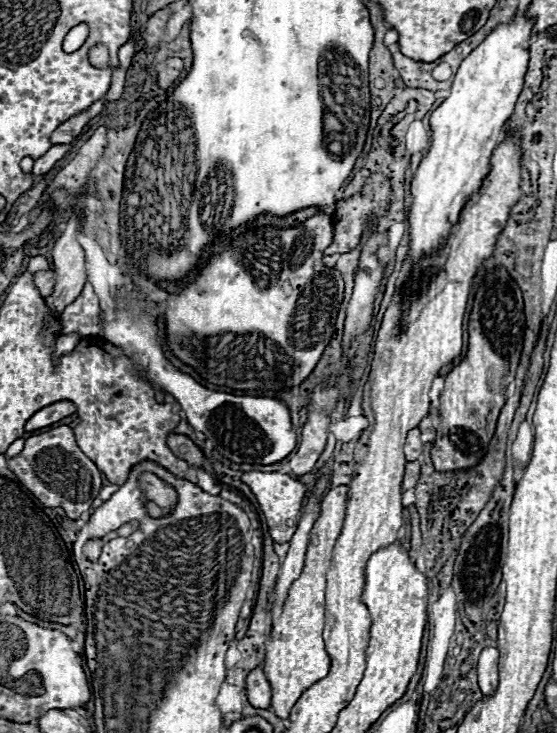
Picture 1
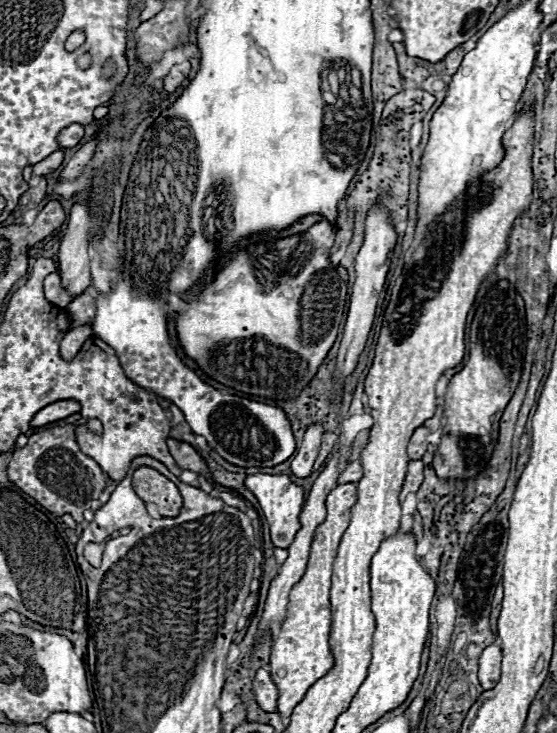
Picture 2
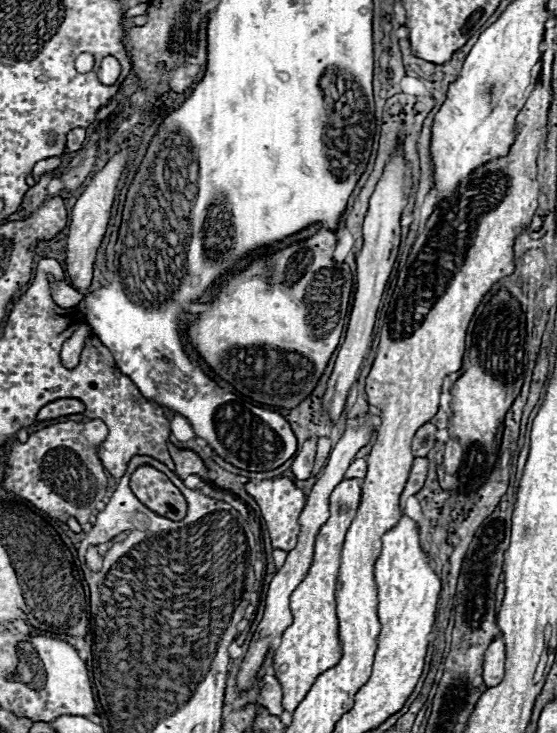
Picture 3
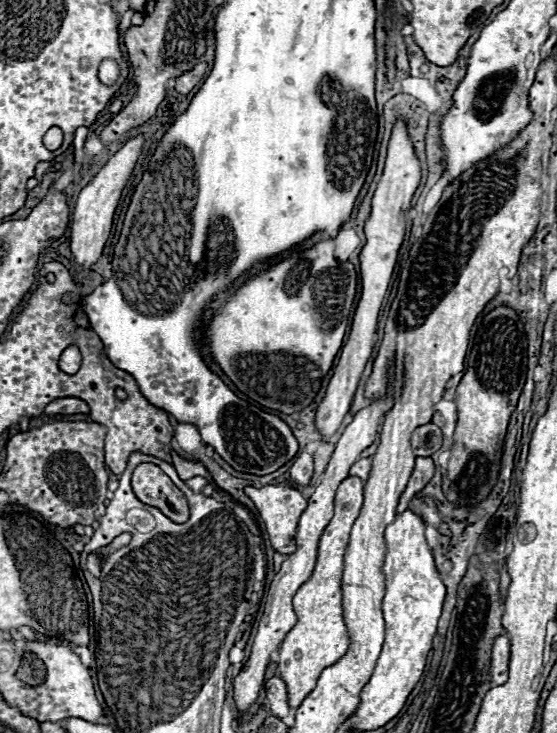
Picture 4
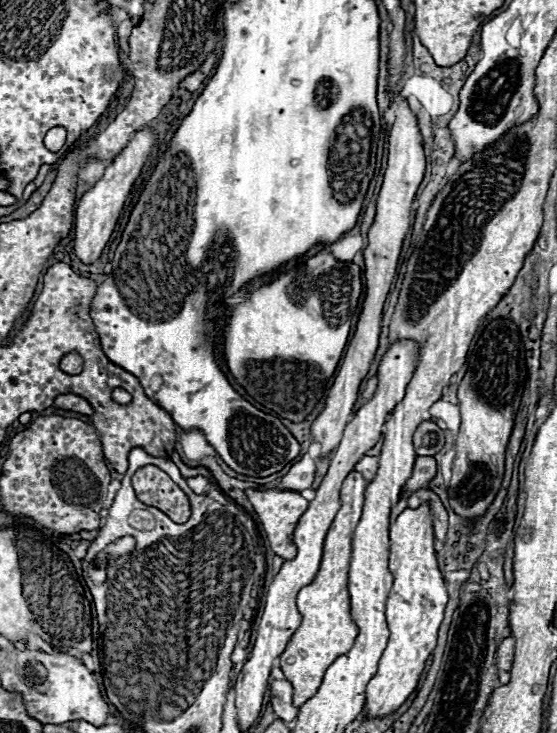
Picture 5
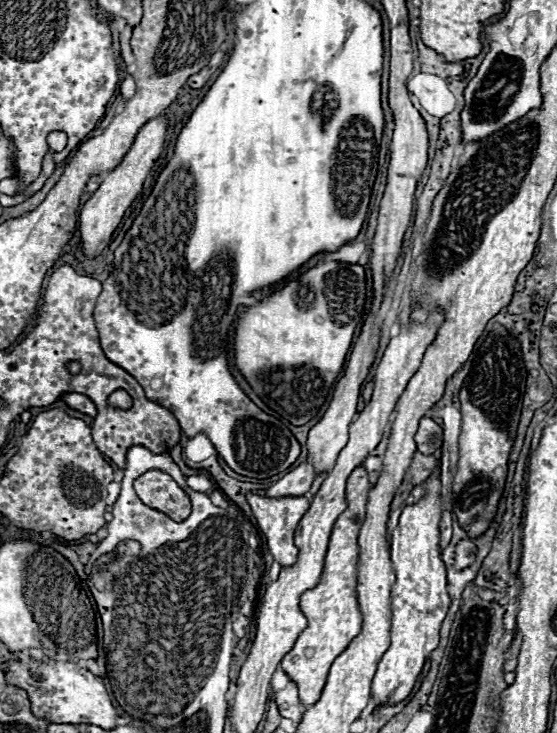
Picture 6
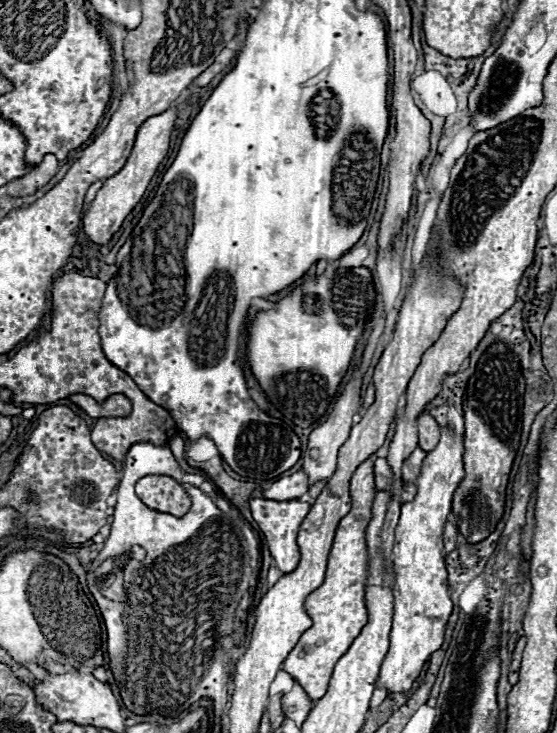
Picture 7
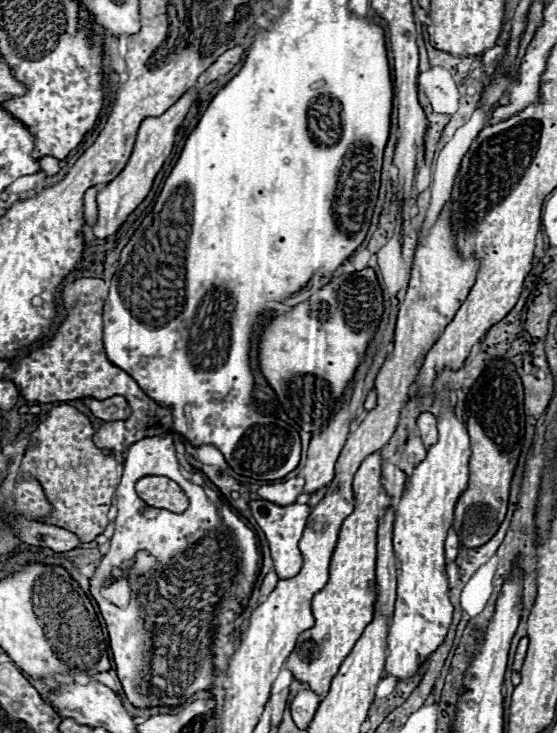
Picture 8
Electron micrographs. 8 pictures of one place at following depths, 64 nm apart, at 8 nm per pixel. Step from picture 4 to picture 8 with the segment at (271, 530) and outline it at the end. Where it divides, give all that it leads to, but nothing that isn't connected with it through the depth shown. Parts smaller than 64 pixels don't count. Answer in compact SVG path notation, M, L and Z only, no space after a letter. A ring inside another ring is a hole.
M252 500L250 508L252 508L252 514L254 514L258 526L264 530L268 544L270 544L272 560L274 560L274 572L278 574L280 580L294 578L302 568L302 556L300 556L300 550L298 550L298 542L302 538L310 508L306 504L276 506L276 504L268 502L268 500Z

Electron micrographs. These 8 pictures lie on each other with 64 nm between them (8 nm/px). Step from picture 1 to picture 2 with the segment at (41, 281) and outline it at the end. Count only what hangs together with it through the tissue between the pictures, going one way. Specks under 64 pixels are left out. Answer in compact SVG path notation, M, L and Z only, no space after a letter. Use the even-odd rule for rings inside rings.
M54 272L54 274L48 274L46 278L44 278L44 296L52 302L52 304L56 304L56 306L60 306L60 308L66 308L76 296L72 296L64 286L62 286L62 280L60 280L60 274L58 272Z

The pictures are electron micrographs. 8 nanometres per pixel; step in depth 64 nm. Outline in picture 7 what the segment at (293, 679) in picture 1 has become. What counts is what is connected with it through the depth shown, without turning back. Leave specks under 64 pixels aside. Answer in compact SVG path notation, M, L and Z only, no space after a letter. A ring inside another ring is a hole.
M374 458L364 460L350 480L352 510L340 520L332 552L328 558L328 570L324 584L306 598L306 612L312 618L312 628L308 628L294 650L282 664L282 670L292 674L292 678L308 692L312 700L318 700L326 694L330 674L334 672L336 662L346 654L356 636L368 622L366 612L366 580L368 580L368 546L366 546L366 528L372 520L372 504L376 496L374 484Z

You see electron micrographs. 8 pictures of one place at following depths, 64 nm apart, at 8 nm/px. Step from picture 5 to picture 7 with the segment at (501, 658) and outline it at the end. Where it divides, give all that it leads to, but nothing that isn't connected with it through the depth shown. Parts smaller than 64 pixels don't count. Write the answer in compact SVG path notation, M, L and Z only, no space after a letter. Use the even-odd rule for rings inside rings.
M522 636L522 638L516 642L516 648L514 648L514 656L512 656L510 672L518 672L518 668L520 668L520 660L522 660L522 652L524 652L524 646L526 646L526 638Z

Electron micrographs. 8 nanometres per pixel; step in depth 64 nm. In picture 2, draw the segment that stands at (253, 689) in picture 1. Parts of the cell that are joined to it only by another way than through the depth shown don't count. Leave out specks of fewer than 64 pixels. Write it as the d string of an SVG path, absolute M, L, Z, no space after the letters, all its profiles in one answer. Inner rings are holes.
M260 668L256 678L254 678L254 694L256 694L256 702L260 704L262 710L278 712L278 706L276 706L276 702L278 702L278 688L276 688L272 676L264 668Z

